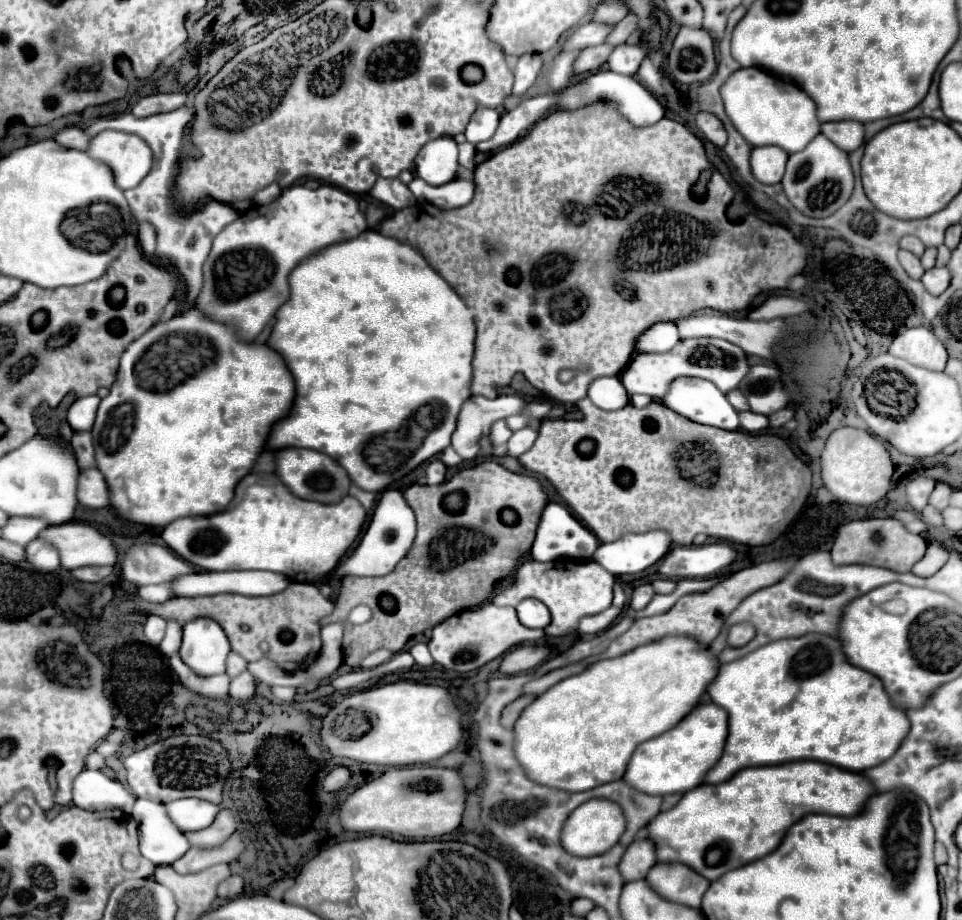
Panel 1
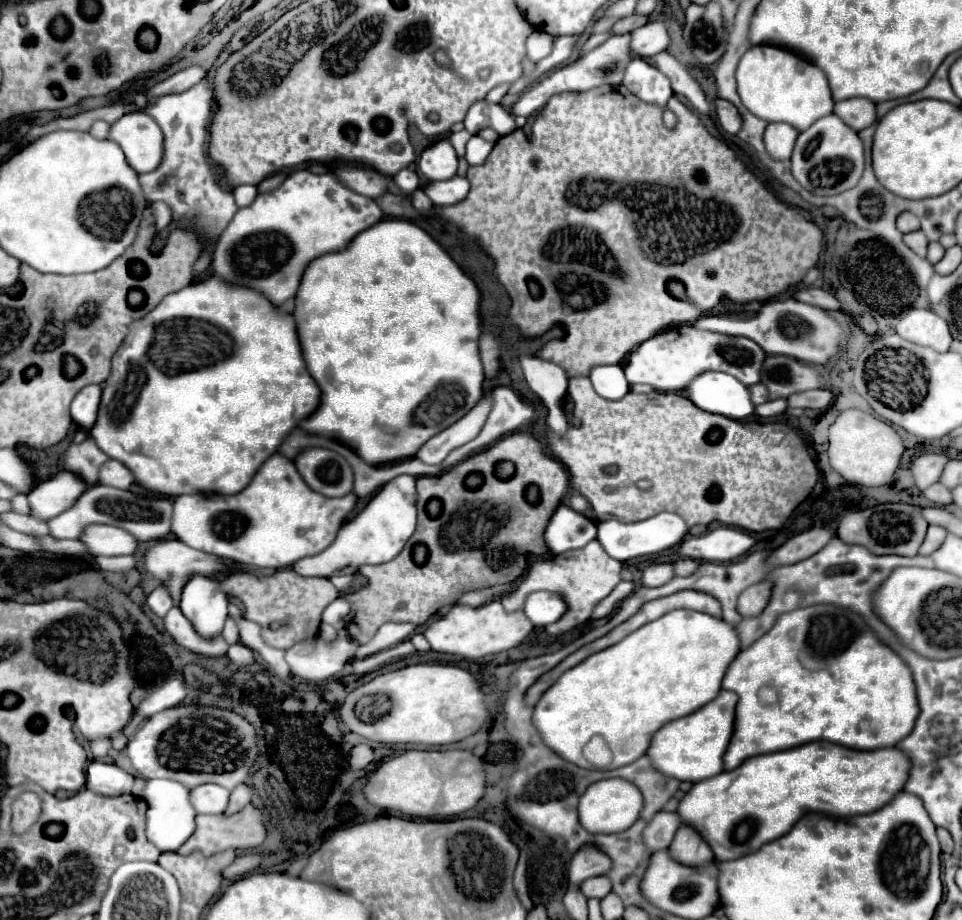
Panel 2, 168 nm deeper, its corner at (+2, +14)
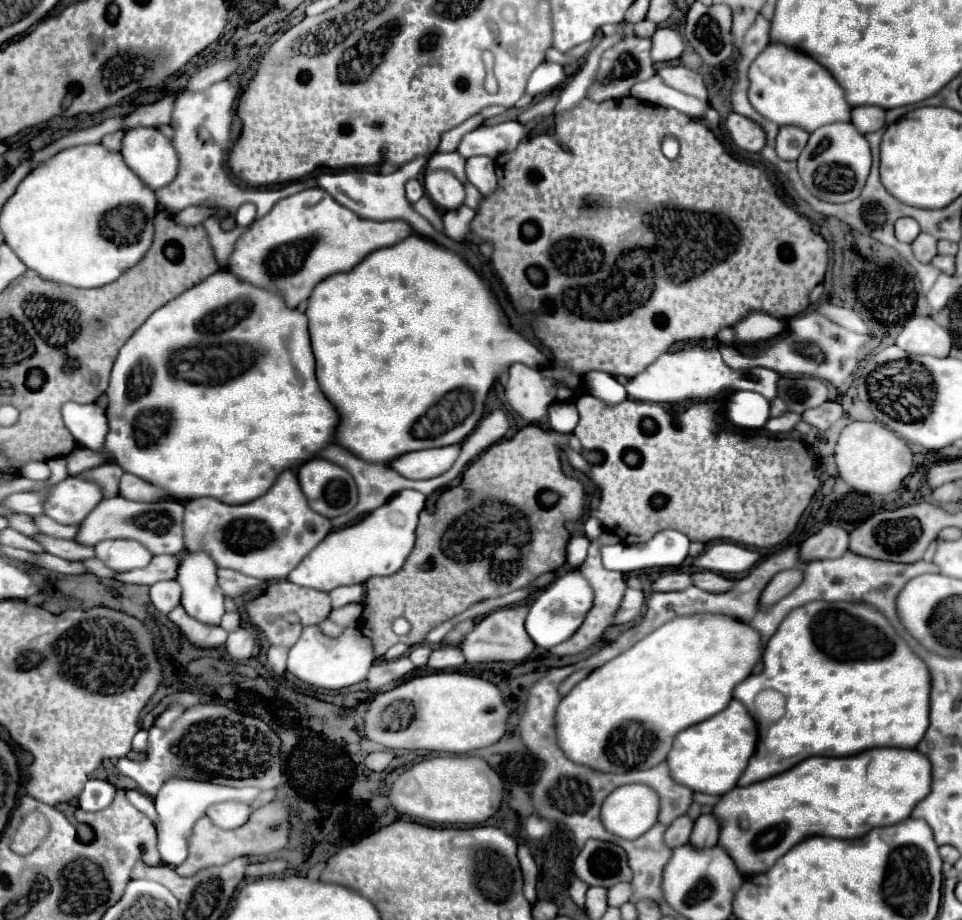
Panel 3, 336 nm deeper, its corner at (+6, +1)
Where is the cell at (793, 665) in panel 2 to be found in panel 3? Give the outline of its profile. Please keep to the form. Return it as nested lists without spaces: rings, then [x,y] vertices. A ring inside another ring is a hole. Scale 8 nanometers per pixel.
[[[812,601],[794,609],[766,643],[762,673],[750,675],[738,683],[734,689],[734,699],[742,701],[752,713],[754,697],[762,689],[776,689],[786,697],[786,715],[776,721],[766,735],[760,735],[760,749],[750,757],[738,785],[768,779],[814,755],[848,757],[886,745],[914,749],[928,729],[930,673],[926,665],[910,651],[902,635],[890,627],[882,613],[858,603]]]

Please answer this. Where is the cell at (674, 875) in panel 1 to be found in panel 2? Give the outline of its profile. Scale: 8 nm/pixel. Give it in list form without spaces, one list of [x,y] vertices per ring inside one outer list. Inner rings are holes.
[[[688,824],[680,826],[680,830],[676,832],[676,838],[670,844],[670,852],[678,862],[688,866],[702,866],[710,858],[714,858],[708,842]]]

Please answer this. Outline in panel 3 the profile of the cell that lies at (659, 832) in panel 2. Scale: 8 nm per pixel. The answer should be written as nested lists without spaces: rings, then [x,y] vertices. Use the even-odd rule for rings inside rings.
[[[682,815],[680,819],[674,819],[670,825],[668,825],[668,831],[664,833],[664,845],[668,849],[676,849],[680,845],[686,845],[688,843],[688,837],[690,837],[690,831],[692,831],[692,819],[688,819],[686,815]]]

